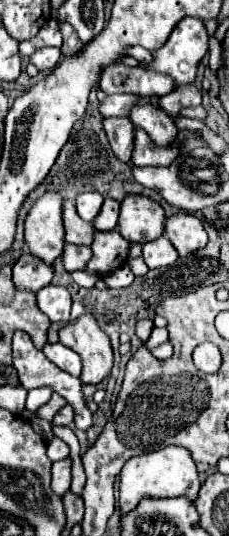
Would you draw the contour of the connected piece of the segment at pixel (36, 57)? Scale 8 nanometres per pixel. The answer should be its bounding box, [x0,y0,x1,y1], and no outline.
[29,47,61,71]

